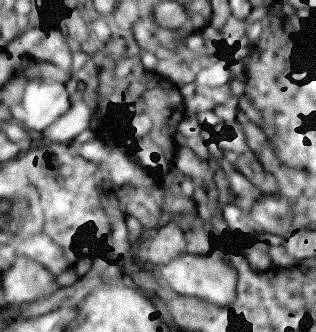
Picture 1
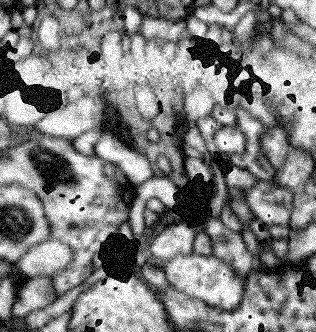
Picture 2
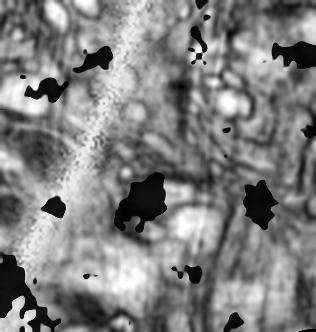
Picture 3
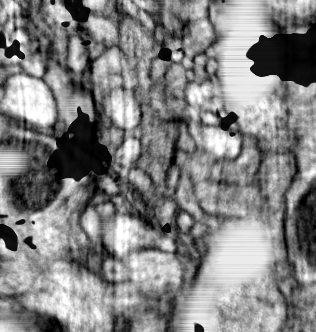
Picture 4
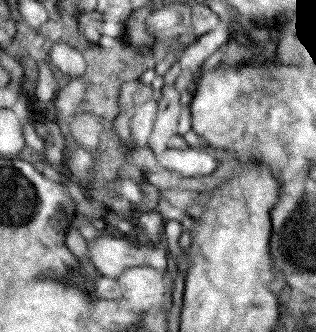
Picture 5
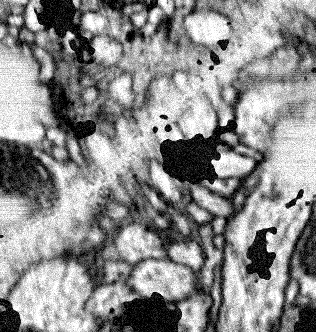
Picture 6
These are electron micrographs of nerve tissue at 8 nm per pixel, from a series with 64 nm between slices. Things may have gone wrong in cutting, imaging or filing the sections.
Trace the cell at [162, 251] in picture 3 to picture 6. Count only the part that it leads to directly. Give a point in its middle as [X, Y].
[109, 300]

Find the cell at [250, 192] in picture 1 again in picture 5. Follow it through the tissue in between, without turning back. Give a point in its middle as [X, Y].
[165, 179]

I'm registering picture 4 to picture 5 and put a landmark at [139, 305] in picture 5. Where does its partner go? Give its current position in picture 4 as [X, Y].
[139, 288]

